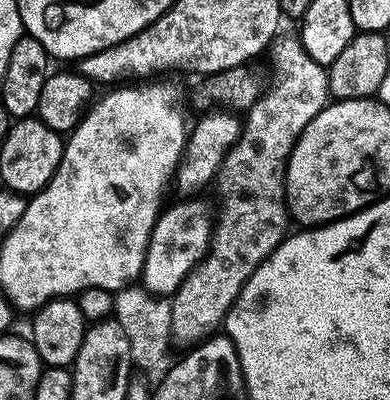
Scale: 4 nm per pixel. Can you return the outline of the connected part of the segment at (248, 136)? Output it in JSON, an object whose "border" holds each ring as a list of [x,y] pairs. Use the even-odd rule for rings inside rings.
{"border":[[[279,34],[275,36],[274,43],[268,49],[268,57],[270,56],[270,85],[265,85],[264,91],[259,95],[258,100],[250,107],[249,112],[245,113],[242,133],[237,142],[232,146],[232,150],[222,159],[222,168],[218,171],[216,177],[216,189],[218,188],[218,220],[213,221],[212,235],[210,238],[210,250],[206,257],[197,264],[186,276],[177,290],[174,291],[172,299],[169,301],[171,306],[171,334],[175,341],[178,340],[185,346],[194,346],[199,342],[215,335],[219,331],[220,325],[225,321],[226,315],[230,312],[230,307],[236,302],[236,298],[240,294],[240,290],[248,282],[250,275],[256,271],[260,265],[266,261],[272,254],[272,250],[276,250],[276,246],[282,243],[288,235],[286,227],[292,224],[290,219],[290,211],[286,209],[286,167],[288,166],[288,158],[292,154],[292,150],[296,146],[296,142],[300,138],[300,134],[308,126],[308,122],[312,122],[312,118],[316,118],[316,114],[320,114],[320,110],[326,107],[331,99],[330,83],[326,77],[327,69],[323,65],[315,62],[308,54],[308,50],[304,50],[301,39],[297,35],[285,36]]]}

